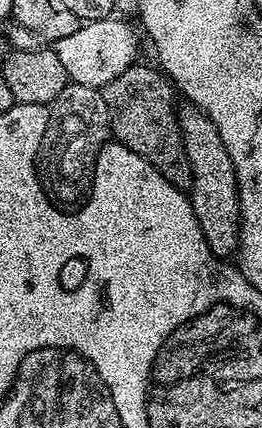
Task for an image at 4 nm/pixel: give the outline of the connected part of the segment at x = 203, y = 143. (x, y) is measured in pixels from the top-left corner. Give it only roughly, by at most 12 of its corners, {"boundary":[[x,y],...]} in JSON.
{"boundary":[[200,107],[177,120],[191,165],[187,194],[211,253],[241,237],[235,165]]}

